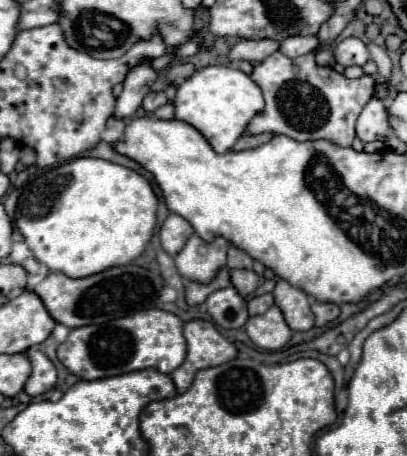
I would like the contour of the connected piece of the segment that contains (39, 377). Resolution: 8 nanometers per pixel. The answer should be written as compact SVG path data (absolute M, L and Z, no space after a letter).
M29 349L25 355L33 363L33 373L31 373L31 379L27 379L27 383L25 383L25 391L31 397L43 395L45 391L55 387L55 383L57 383L55 365L41 351L37 351L37 349Z

